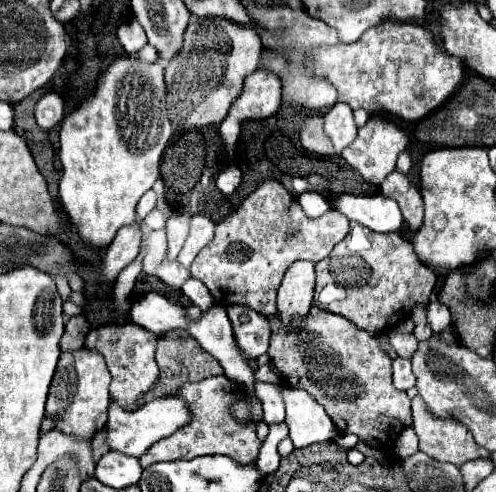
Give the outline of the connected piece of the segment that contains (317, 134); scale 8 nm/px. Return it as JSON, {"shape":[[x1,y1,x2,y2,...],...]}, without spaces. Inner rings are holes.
{"shape":[[321,114,305,118,305,122,301,126,301,144,305,146,305,150,319,154,319,156,331,156,333,154,331,142,323,130,323,116]]}

